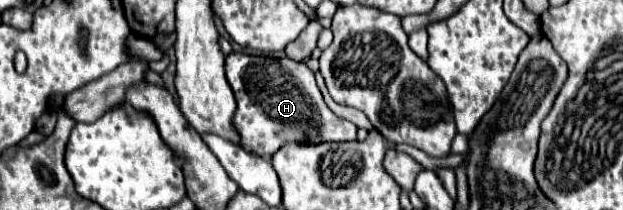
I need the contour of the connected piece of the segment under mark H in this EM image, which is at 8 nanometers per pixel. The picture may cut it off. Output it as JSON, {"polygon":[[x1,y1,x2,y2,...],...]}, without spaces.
{"polygon":[[230,53,226,77,238,105,234,129,240,135,240,145,252,155,272,157,286,143,338,143,356,139,356,125,336,117,328,109,314,81,314,73,300,61]]}

